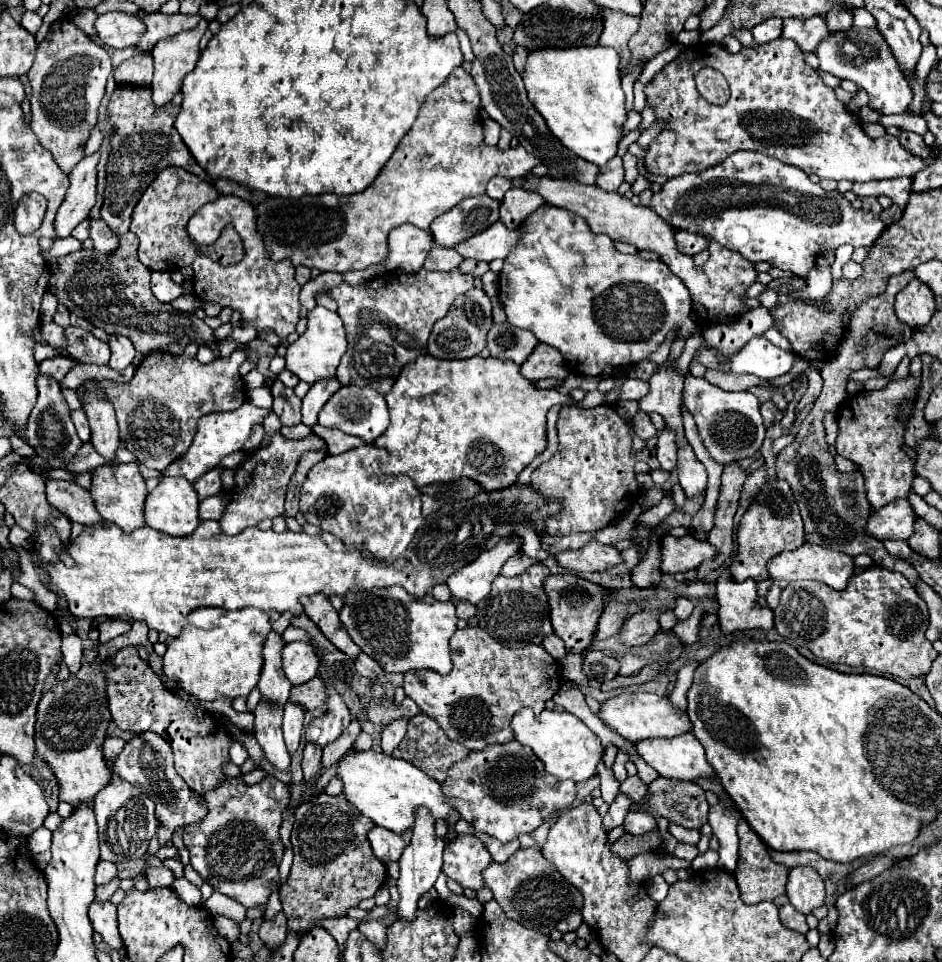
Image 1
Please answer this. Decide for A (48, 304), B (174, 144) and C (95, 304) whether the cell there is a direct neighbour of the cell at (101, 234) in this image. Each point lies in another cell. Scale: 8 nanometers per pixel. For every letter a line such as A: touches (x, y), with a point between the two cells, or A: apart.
A: apart
B: touches (109, 227)
C: touches (110, 252)

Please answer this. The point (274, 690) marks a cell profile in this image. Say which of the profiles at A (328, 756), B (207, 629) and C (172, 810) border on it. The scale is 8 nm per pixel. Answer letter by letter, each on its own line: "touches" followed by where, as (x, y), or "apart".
A: apart
B: touches (263, 658)
C: apart

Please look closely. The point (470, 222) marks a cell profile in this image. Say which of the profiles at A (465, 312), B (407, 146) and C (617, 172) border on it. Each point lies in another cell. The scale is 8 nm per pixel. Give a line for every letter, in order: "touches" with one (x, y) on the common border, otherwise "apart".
A: apart
B: touches (453, 207)
C: apart

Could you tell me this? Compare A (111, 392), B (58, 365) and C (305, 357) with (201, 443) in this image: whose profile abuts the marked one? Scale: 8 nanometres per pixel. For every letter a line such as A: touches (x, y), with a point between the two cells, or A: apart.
A: touches (196, 431)
B: apart
C: apart

